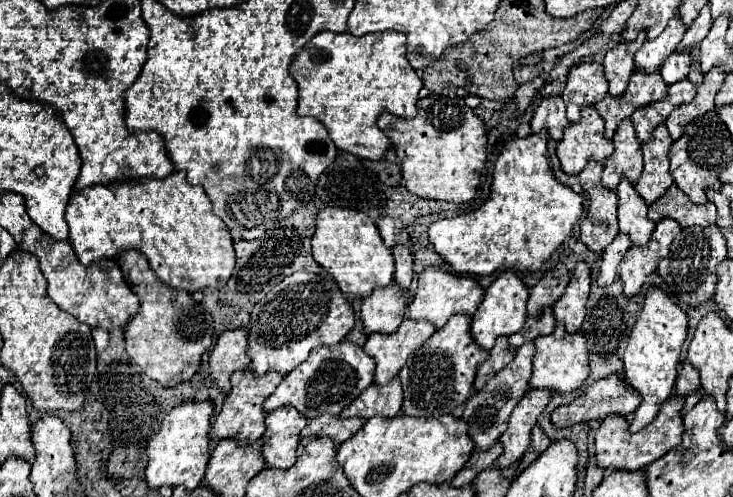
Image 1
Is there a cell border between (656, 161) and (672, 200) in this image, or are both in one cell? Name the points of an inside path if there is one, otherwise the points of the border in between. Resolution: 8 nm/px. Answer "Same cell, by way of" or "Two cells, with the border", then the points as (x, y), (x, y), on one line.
Two cells, with the border (649, 207), (653, 206), (654, 202), (659, 200), (661, 195), (664, 195), (665, 191), (672, 184), (675, 184)

